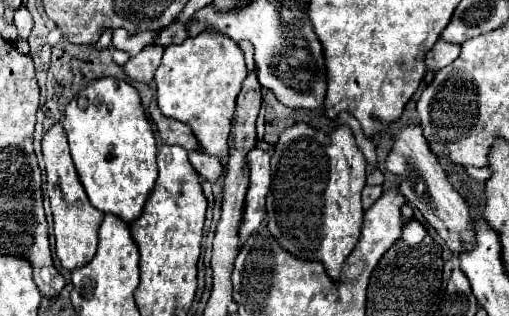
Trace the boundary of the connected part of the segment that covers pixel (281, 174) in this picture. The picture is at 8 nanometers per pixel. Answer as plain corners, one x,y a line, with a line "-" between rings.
297,122
283,130
271,156
271,188
267,192
267,228
271,236
295,258
321,262
331,280
339,280
341,268
361,236
363,208
361,190
365,186
365,158
355,144
349,126
339,126
331,136
315,130
303,122

